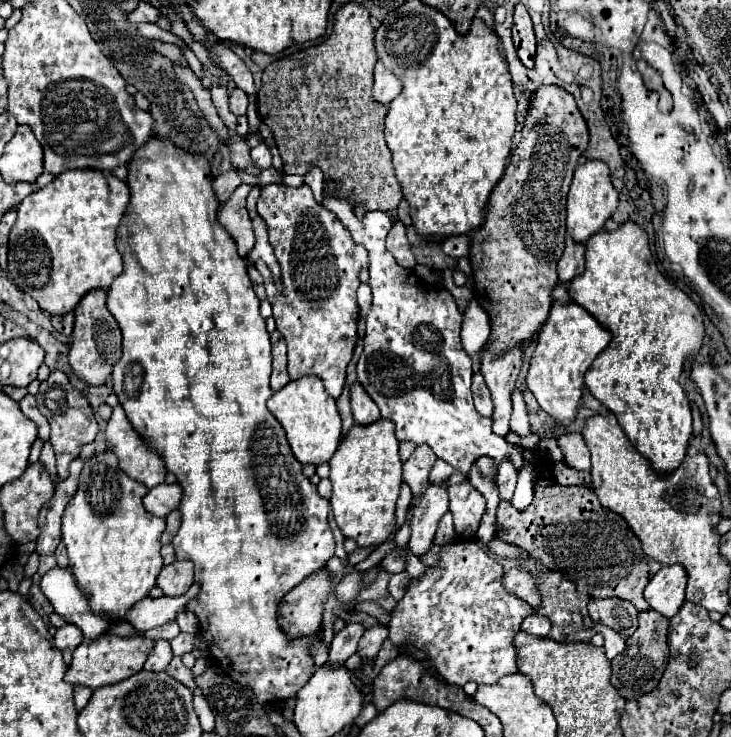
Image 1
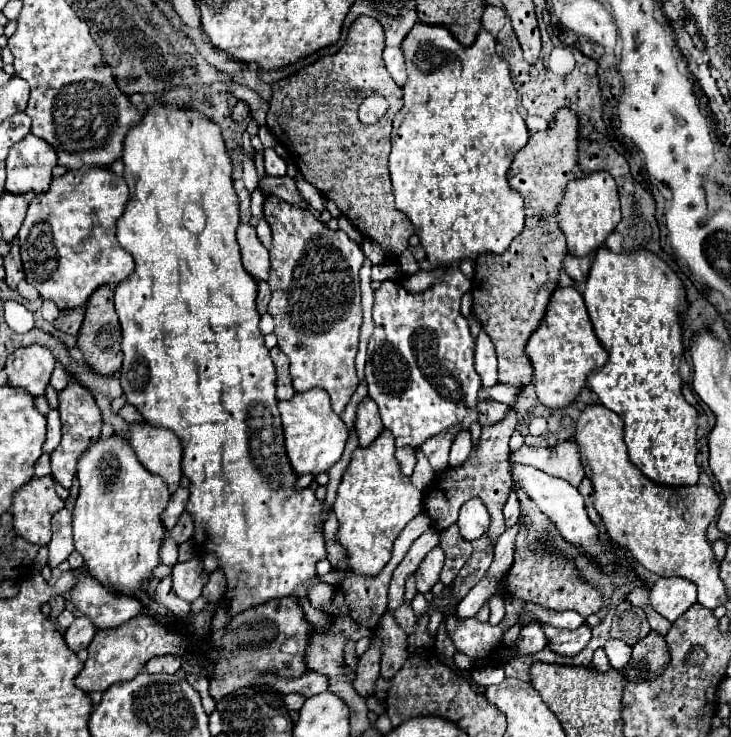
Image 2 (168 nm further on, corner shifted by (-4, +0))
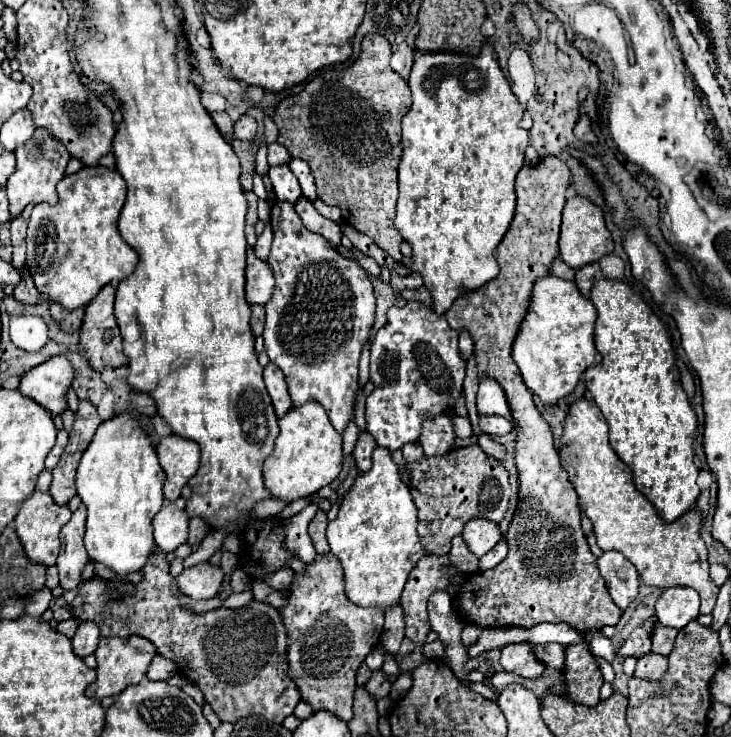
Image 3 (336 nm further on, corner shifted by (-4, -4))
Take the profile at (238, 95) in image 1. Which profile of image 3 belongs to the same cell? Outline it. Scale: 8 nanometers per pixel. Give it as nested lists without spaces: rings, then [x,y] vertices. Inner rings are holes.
[[[241,116],[235,122],[235,136],[239,140],[253,140],[257,134],[257,122],[251,116]]]

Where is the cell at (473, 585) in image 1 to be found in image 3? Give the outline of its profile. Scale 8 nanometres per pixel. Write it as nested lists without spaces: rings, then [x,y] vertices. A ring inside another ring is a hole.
[[[601,632],[591,636],[591,652],[593,652],[595,656],[603,658],[603,660],[605,660],[605,662],[609,662],[609,664],[613,664],[615,654],[617,654],[617,652],[615,652],[615,648],[613,648],[613,644],[611,644],[611,640],[609,640],[609,638],[605,638]]]

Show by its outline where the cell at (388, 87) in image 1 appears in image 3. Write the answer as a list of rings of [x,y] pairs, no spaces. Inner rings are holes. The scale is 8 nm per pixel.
[[[401,44],[399,48],[395,48],[393,52],[393,58],[391,58],[391,68],[403,76],[405,80],[409,78],[409,72],[411,72],[411,66],[413,66],[413,48],[409,44]]]

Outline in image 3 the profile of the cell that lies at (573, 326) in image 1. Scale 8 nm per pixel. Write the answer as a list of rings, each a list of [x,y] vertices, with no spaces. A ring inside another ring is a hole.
[[[553,274],[537,278],[511,356],[521,370],[525,386],[539,396],[543,404],[555,404],[571,394],[581,374],[601,360],[593,342],[595,320],[597,310],[593,302],[581,296],[575,282],[561,280]]]

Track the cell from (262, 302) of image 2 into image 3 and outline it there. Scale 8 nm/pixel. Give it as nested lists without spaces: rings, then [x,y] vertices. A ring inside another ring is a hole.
[[[251,306],[251,332],[253,332],[253,336],[263,334],[263,324],[265,324],[265,308]]]

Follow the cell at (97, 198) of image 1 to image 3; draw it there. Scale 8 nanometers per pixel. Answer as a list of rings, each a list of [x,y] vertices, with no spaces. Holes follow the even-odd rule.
[[[87,166],[77,174],[65,176],[57,184],[57,192],[59,202],[55,206],[37,204],[33,208],[27,228],[27,268],[37,290],[45,298],[59,302],[67,310],[75,310],[87,306],[105,284],[121,282],[123,278],[131,276],[139,256],[117,230],[119,212],[125,204],[125,182],[117,170],[109,170],[105,166]]]

